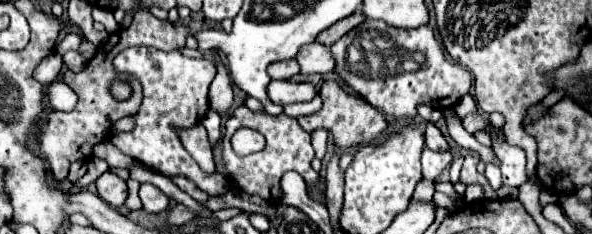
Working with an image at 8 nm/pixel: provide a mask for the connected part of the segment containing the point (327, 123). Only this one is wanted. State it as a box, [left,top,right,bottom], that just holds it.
[298,80,390,148]

